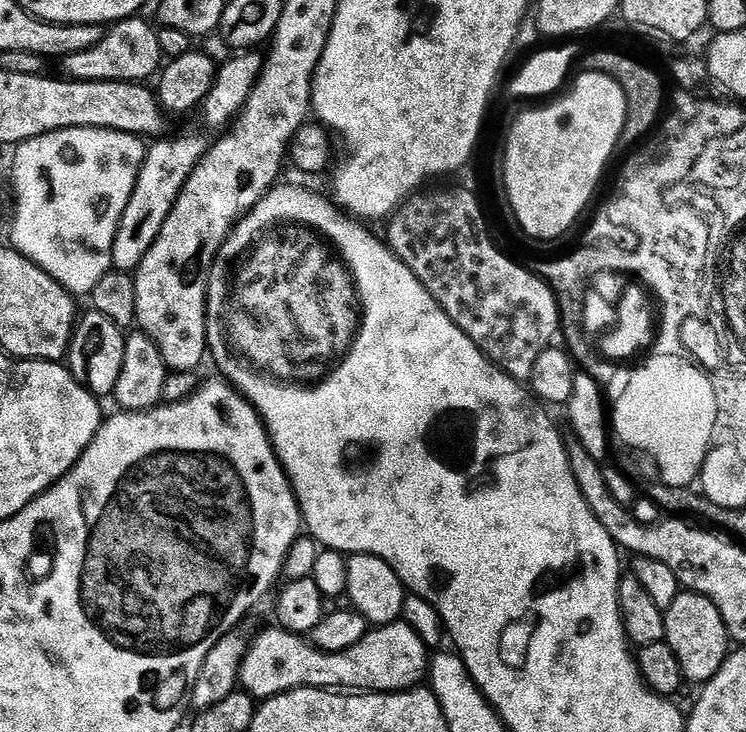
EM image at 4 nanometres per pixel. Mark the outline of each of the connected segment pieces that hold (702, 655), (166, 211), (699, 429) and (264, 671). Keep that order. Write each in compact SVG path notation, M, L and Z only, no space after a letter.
M681 590L678 598L674 598L672 605L664 609L664 638L670 646L674 658L678 658L678 666L682 670L685 681L693 680L696 686L707 684L710 678L714 678L714 674L718 674L722 662L730 651L728 627L726 622L722 622L722 614L718 614L718 606L714 606L714 602L710 602L710 598L687 590Z
M198 133L189 136L176 136L173 140L160 138L156 144L144 153L144 164L136 179L130 202L120 219L120 225L114 238L112 247L112 267L117 272L135 273L147 251L158 238L163 223L169 217L171 208L179 196L179 192L186 186L187 178L195 166L203 158L210 147L210 140Z
M649 355L640 366L624 368L610 380L608 394L610 404L610 422L613 433L628 446L640 450L659 466L659 481L667 489L687 489L699 479L705 469L705 462L711 450L714 424L718 418L718 402L714 392L714 381L706 376L696 365L680 355Z
M403 622L395 624L382 624L373 627L358 642L358 646L350 646L350 650L341 652L324 652L315 648L303 635L287 632L279 626L271 626L265 632L260 632L256 637L251 637L248 652L240 667L239 687L257 701L263 702L271 696L289 692L295 688L327 688L329 690L359 690L360 692L407 692L415 688L428 675L428 662L430 650L410 630L410 626Z

